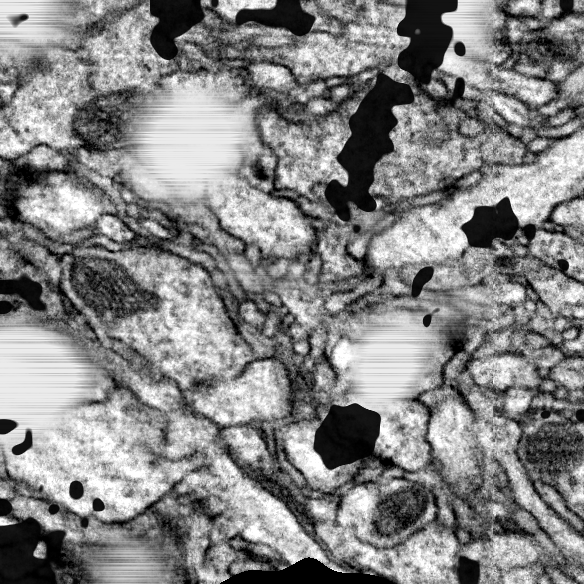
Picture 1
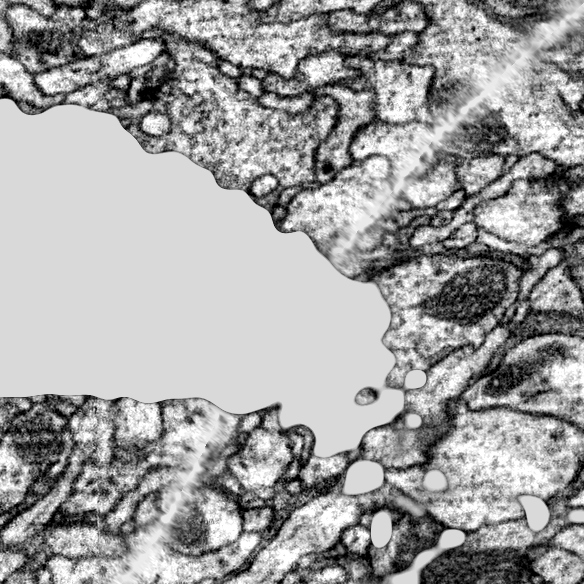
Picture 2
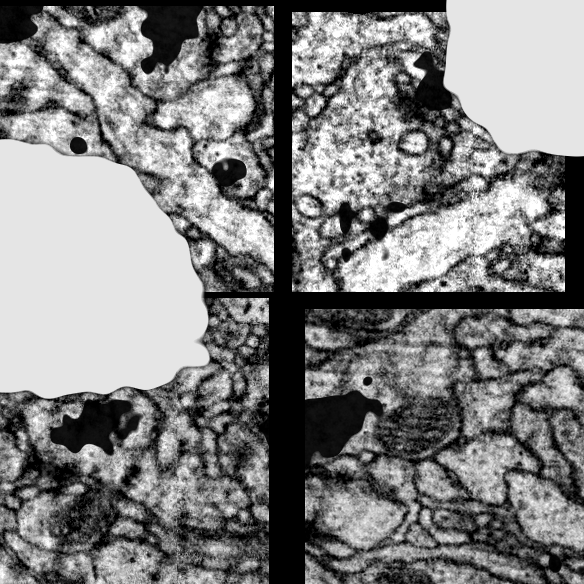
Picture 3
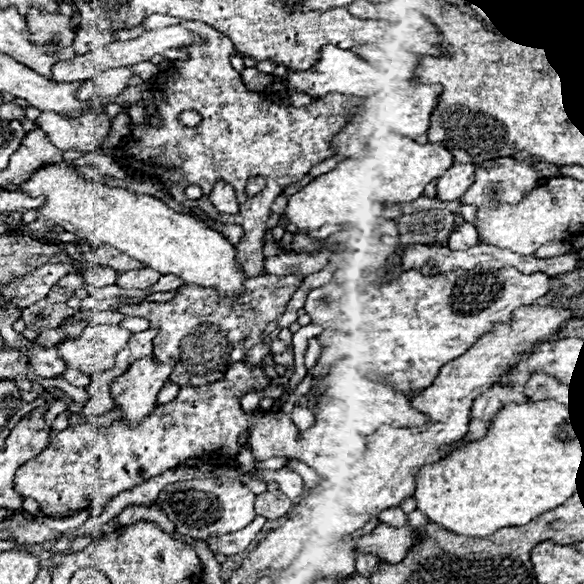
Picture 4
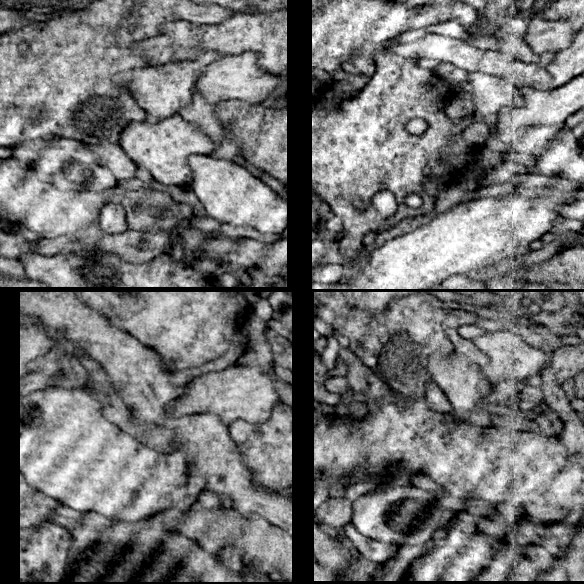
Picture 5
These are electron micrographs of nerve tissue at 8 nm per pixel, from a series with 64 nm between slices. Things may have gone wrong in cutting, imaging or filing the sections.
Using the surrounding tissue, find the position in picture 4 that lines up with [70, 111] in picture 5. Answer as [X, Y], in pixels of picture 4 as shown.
[504, 128]

